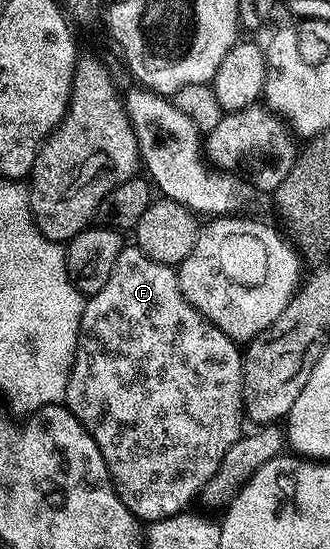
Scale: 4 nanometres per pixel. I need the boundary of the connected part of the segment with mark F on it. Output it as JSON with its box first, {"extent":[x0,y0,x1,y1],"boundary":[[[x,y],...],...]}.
{"extent":[64,245,244,521],"boundary":[[[136,245],[123,246],[120,257],[116,257],[116,265],[112,265],[112,277],[108,277],[104,289],[100,289],[100,293],[89,296],[85,300],[82,308],[82,320],[80,321],[80,329],[78,330],[78,344],[74,350],[74,364],[70,370],[68,377],[68,389],[66,390],[66,398],[64,400],[65,406],[70,408],[70,411],[80,422],[84,425],[86,432],[94,437],[96,445],[100,449],[100,453],[106,462],[106,468],[110,474],[111,479],[114,480],[115,487],[118,488],[118,496],[124,501],[124,505],[131,511],[139,521],[153,521],[156,519],[167,519],[173,515],[185,512],[186,507],[195,498],[196,500],[201,496],[203,489],[206,487],[206,482],[216,473],[216,469],[220,465],[220,461],[224,461],[224,453],[228,453],[228,449],[232,449],[232,445],[243,434],[244,428],[244,412],[242,409],[242,356],[243,352],[240,350],[239,344],[235,343],[233,339],[229,339],[222,330],[219,329],[212,321],[208,321],[198,312],[196,308],[190,304],[184,297],[184,293],[180,289],[180,281],[178,280],[178,272],[169,263],[161,263],[160,261],[152,261],[144,252]]]}

